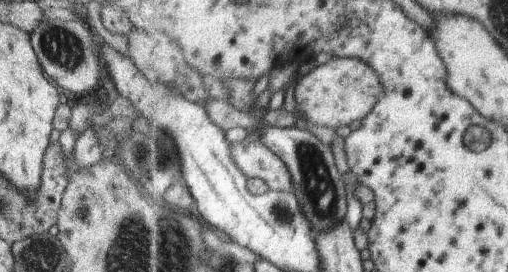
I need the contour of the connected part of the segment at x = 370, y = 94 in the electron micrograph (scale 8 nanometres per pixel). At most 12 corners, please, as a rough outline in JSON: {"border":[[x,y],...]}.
{"border":[[336,56],[294,90],[306,120],[365,121],[385,88],[365,60]]}

